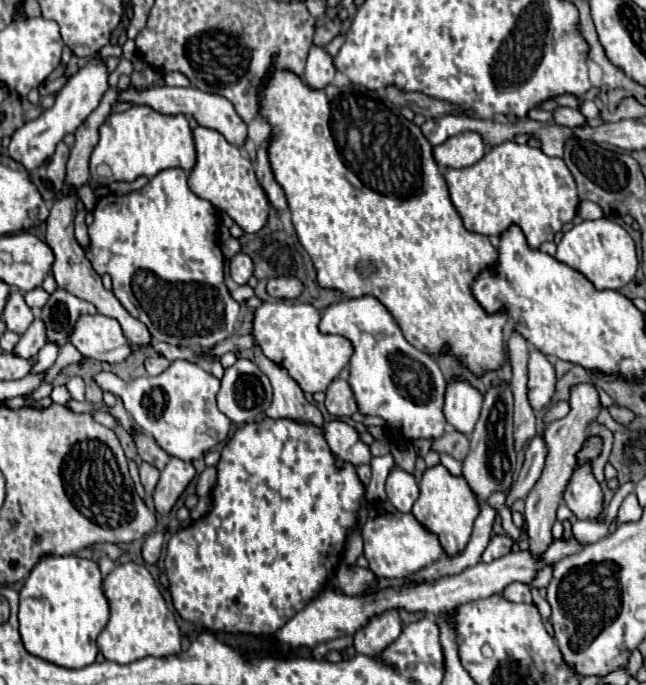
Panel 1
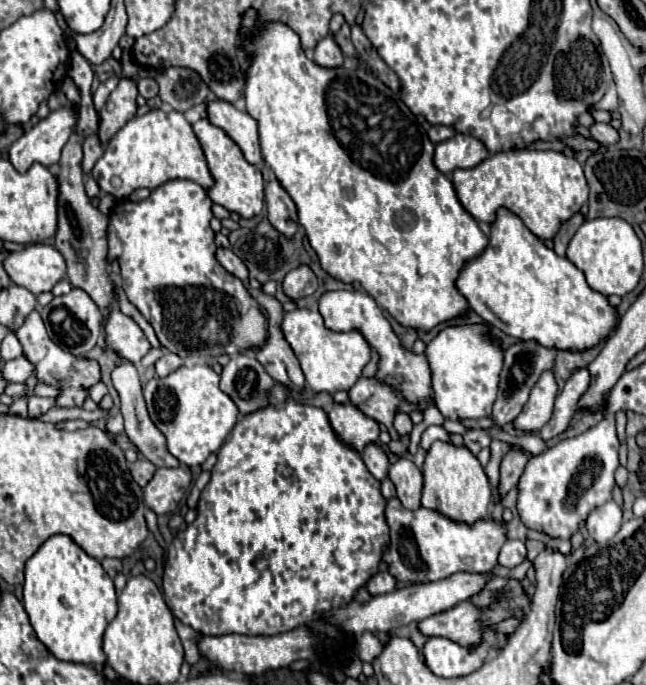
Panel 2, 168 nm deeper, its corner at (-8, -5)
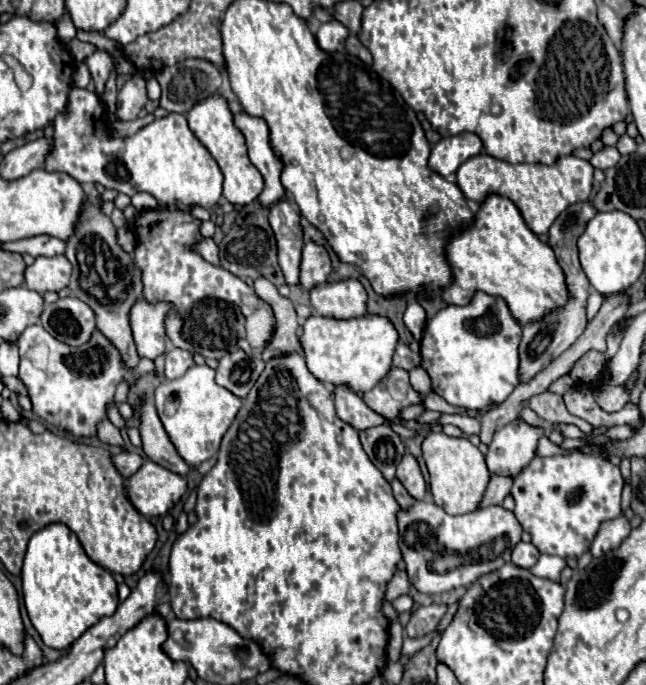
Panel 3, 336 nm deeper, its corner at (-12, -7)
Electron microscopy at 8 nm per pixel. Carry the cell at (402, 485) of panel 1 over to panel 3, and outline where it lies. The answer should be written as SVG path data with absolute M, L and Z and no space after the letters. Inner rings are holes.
M406 454L402 458L402 462L398 464L398 470L396 470L396 478L402 482L402 486L408 490L408 494L414 500L426 498L426 480L424 480L424 476L420 472L420 466L418 466L414 456Z

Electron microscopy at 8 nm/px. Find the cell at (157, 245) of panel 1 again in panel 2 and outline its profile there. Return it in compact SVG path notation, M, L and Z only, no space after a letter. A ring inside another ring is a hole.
M170 180L166 184L162 184L160 188L152 190L152 194L142 200L142 202L130 202L130 200L122 200L114 206L112 214L110 214L110 226L108 226L108 260L112 262L114 258L118 258L120 262L120 274L122 274L122 288L128 296L128 300L140 310L140 314L152 324L152 328L156 330L156 336L160 340L160 344L164 348L168 348L170 352L178 354L180 358L186 356L222 356L222 354L236 354L240 348L234 344L234 338L238 334L238 326L240 326L240 314L242 310L248 310L250 306L256 306L256 300L248 294L246 286L232 274L228 274L214 258L216 252L216 244L214 244L214 230L210 228L210 220L212 220L212 200L208 198L206 190L190 180Z

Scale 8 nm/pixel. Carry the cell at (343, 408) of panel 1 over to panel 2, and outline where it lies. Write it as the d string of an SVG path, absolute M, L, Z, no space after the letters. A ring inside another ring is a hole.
M360 378L350 388L350 402L364 410L370 418L376 418L380 424L384 424L392 440L398 440L400 435L393 427L394 414L404 404L404 400L398 396L396 388L380 382L378 378Z

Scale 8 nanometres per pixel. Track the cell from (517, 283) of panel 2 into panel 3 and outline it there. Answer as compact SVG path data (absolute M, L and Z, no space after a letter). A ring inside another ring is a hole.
M490 194L474 222L456 232L446 246L446 256L454 272L454 282L442 292L442 298L456 306L472 302L476 292L500 296L518 324L542 320L568 302L568 286L552 248L544 244L524 222L512 200Z

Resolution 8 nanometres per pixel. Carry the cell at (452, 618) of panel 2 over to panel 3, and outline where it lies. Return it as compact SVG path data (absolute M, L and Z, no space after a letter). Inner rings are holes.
M430 604L430 606L418 606L412 612L412 618L406 626L406 636L414 638L414 636L424 636L428 632L434 632L438 628L438 624L442 622L444 614L446 614L446 606L444 604Z

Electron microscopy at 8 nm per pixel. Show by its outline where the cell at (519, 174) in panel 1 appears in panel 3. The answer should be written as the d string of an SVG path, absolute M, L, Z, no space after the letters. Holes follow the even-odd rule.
M478 154L466 160L458 172L458 186L468 200L482 204L490 194L510 198L534 234L546 234L554 220L568 206L590 198L592 194L592 164L576 156L564 156L554 164L512 164L488 154Z

